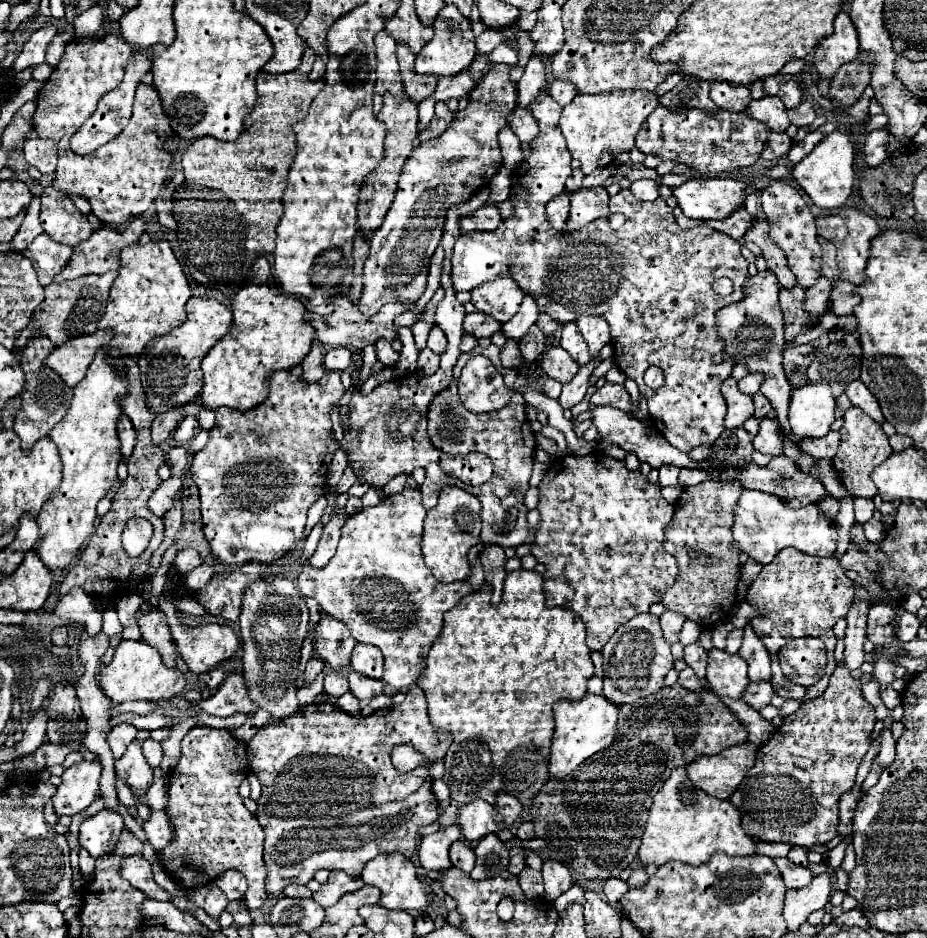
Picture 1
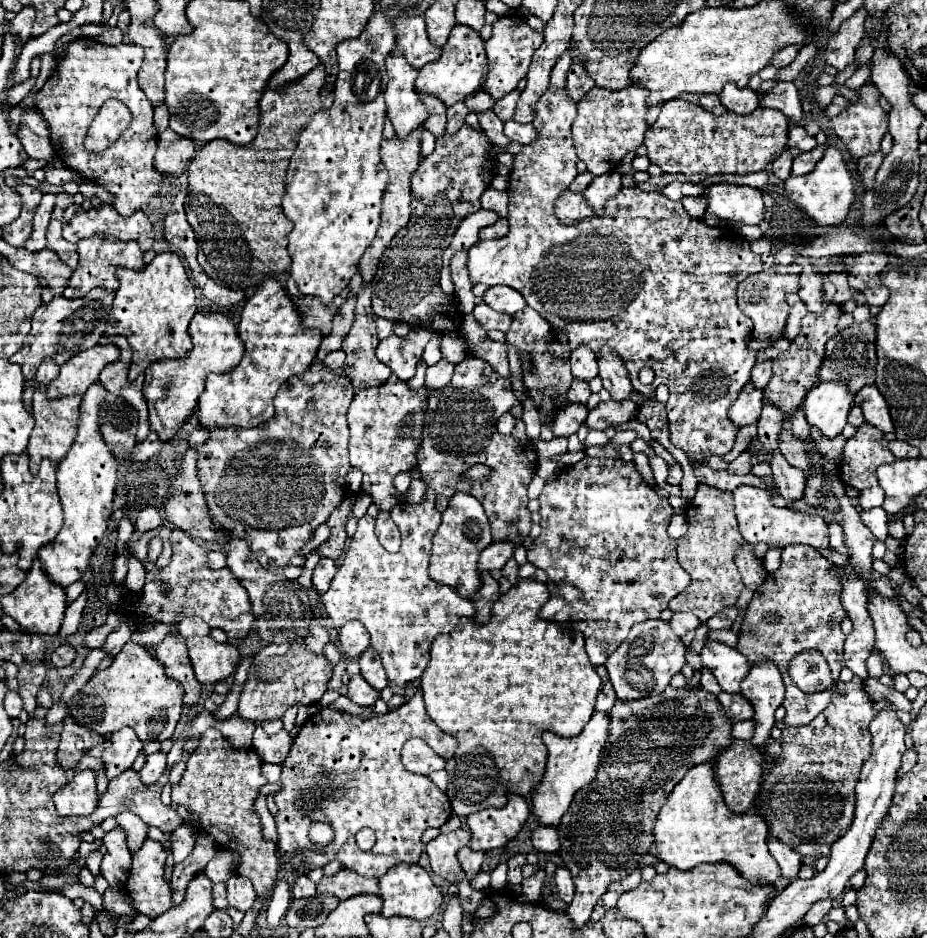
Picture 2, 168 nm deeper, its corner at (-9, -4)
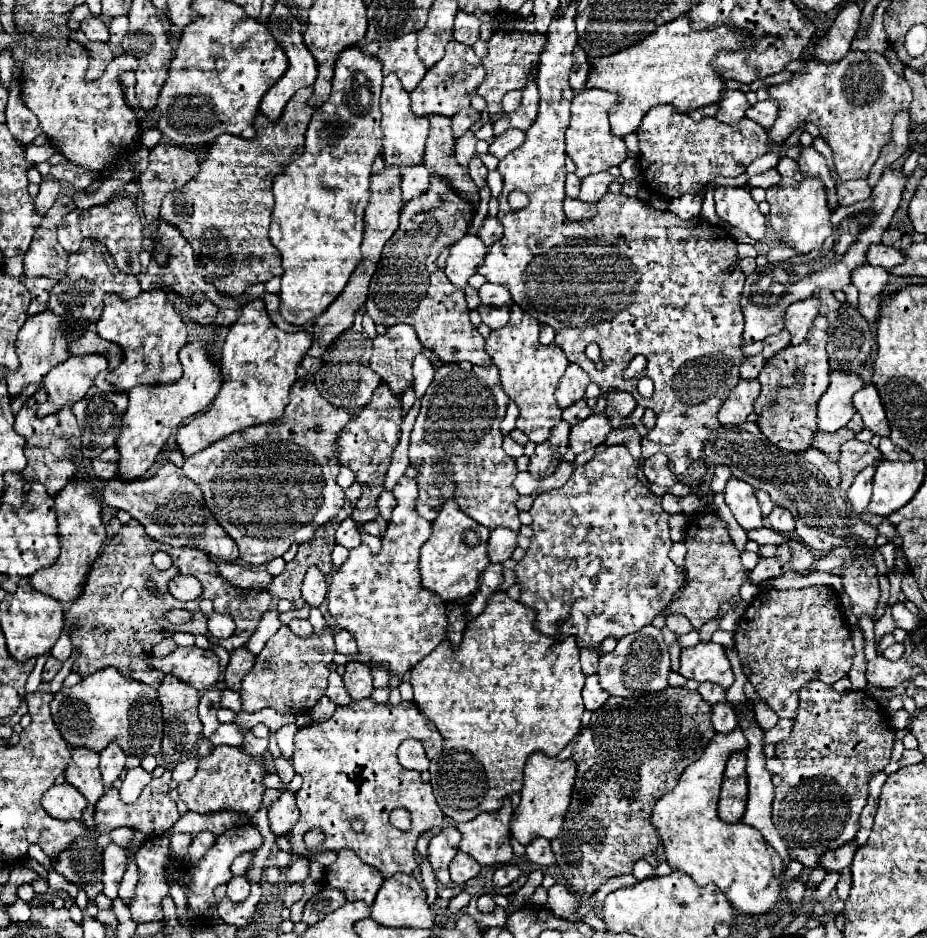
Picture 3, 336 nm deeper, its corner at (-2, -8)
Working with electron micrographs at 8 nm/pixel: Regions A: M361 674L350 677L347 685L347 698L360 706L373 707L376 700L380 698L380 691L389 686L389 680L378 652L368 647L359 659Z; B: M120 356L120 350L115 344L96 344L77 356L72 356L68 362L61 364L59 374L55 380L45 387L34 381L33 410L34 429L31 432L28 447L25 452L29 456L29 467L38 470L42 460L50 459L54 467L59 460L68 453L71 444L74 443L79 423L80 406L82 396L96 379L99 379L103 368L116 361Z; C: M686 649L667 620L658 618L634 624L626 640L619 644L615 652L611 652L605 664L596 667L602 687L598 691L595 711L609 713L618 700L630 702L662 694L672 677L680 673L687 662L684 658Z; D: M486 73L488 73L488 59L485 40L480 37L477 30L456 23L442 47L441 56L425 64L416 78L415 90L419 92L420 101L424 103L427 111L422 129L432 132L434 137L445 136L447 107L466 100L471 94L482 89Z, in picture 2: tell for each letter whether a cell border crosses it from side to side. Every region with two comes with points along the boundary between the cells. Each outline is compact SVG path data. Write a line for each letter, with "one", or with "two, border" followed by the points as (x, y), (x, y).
A: two, border (360, 675), (370, 683), (379, 691)
B: two, border (45, 387), (45, 395), (48, 398), (63, 394), (77, 394), (80, 397)
C: two, border (605, 664), (609, 682), (618, 699)
D: two, border (419, 93), (425, 92), (435, 95), (447, 106)

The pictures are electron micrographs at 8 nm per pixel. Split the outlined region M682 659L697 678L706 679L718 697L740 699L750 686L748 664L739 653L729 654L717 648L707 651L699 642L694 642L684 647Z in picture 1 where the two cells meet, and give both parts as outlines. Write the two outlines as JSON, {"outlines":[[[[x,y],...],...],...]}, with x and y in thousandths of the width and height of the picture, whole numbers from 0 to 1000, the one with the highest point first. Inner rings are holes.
{"outlines":[[[[754,684],[738,690],[738,700],[736,703],[741,706],[741,711],[746,712],[752,723],[762,724],[764,694],[756,690]]],[[[764,693],[762,726],[775,743],[798,745],[809,731],[806,721],[807,708],[797,696],[786,697],[782,693]]]]}

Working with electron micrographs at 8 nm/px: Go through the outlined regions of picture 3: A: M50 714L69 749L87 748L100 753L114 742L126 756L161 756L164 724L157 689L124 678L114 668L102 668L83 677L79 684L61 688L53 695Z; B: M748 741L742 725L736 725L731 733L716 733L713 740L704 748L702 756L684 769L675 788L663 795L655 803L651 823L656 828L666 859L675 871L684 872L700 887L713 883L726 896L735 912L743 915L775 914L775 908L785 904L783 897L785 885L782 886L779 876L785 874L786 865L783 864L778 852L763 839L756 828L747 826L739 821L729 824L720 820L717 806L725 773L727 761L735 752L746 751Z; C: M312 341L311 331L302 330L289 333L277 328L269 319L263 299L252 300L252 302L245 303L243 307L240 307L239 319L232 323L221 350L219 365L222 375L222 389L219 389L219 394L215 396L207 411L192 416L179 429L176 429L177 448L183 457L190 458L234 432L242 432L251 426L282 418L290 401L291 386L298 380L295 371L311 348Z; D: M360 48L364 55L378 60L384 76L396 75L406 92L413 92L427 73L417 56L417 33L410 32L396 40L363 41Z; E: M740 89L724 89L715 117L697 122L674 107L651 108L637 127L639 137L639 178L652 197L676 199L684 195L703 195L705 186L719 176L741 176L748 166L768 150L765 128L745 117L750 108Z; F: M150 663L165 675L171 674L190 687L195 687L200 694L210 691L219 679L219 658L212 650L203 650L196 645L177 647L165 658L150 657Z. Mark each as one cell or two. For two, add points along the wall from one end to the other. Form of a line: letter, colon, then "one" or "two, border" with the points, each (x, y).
A: one
B: one
C: one
D: one
E: two, border (713, 117), (724, 123), (734, 123), (744, 117)
F: one

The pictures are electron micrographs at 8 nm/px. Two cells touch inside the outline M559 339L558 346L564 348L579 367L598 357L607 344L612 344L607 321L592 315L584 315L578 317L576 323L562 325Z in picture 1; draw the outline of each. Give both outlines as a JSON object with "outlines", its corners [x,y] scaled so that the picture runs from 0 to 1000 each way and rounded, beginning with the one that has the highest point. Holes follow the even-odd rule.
{"outlines":[[[[630,336],[624,338],[621,345],[633,366],[638,381],[645,381],[655,367],[660,367],[657,345],[648,337]]],[[[621,344],[606,346],[603,361],[605,361],[605,365],[602,365],[602,369],[608,371],[625,391],[634,388],[636,383],[640,382],[636,380],[633,366],[631,366]]]]}

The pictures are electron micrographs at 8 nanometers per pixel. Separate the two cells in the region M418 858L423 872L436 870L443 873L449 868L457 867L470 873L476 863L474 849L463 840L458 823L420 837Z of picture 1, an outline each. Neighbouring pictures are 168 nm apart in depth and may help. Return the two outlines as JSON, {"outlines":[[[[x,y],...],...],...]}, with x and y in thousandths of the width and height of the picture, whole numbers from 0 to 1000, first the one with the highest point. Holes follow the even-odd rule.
{"outlines":[[[[494,877],[474,883],[468,889],[453,892],[451,917],[456,930],[470,928],[474,931],[488,925],[484,907],[492,896],[499,894]]],[[[499,894],[492,896],[484,907],[488,924],[493,924],[502,931],[507,931],[512,924],[513,912],[505,898]]]]}

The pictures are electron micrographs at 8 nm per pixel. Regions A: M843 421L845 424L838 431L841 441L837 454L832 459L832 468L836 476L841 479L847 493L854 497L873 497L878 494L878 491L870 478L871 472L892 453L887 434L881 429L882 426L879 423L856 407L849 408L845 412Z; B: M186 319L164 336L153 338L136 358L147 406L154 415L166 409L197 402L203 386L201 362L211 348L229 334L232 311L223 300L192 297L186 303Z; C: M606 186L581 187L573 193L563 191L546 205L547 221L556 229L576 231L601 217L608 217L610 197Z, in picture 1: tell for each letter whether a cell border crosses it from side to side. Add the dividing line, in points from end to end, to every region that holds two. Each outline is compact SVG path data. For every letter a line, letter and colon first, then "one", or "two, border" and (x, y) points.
A: one
B: one
C: two, border (570, 193), (569, 215), (563, 224), (565, 227)

